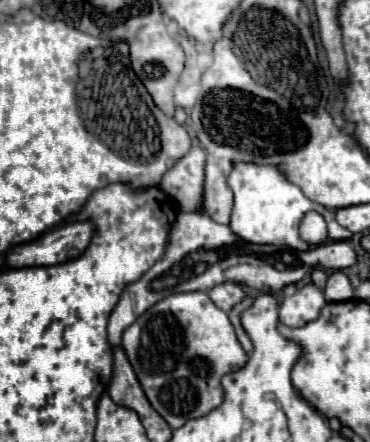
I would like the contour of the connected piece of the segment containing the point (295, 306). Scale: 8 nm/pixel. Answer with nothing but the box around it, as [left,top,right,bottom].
[279,284,325,326]

